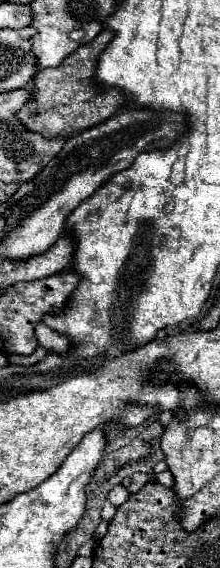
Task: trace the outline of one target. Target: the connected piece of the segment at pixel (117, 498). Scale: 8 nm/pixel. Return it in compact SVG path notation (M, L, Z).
M115 485L115 487L109 491L107 501L109 501L109 503L113 503L115 507L119 507L127 497L129 497L129 489L127 489L125 485Z

